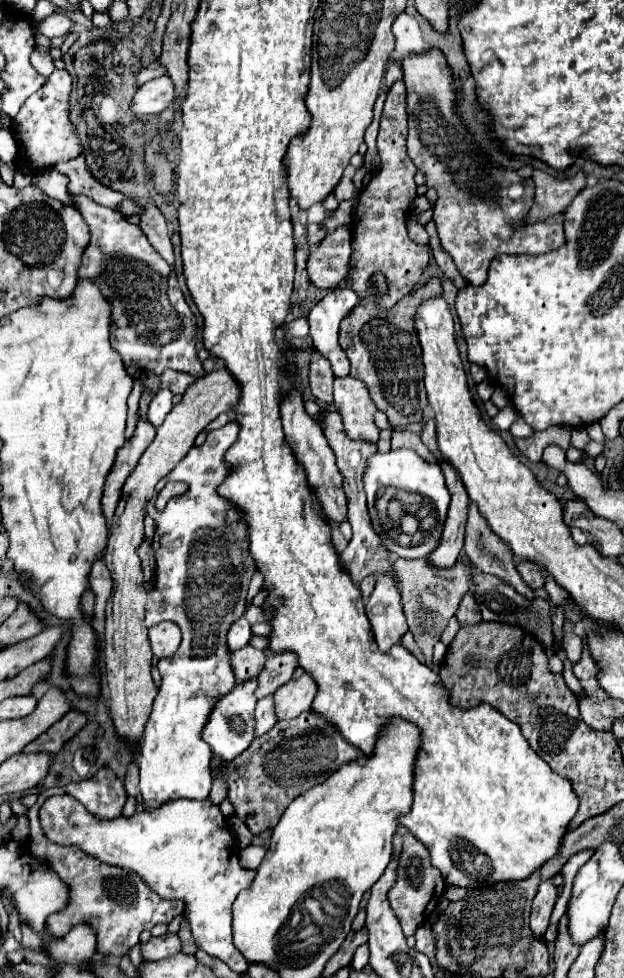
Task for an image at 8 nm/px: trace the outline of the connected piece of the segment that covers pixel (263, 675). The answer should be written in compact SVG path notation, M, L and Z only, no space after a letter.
M292 652L268 656L264 668L260 670L258 688L256 688L254 696L260 700L264 696L274 694L282 684L286 684L292 678L296 666L298 666L296 664L296 654L292 654Z

